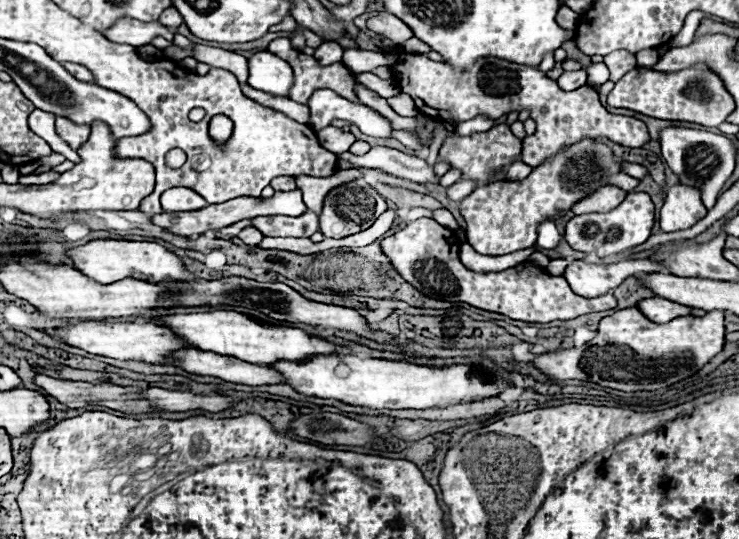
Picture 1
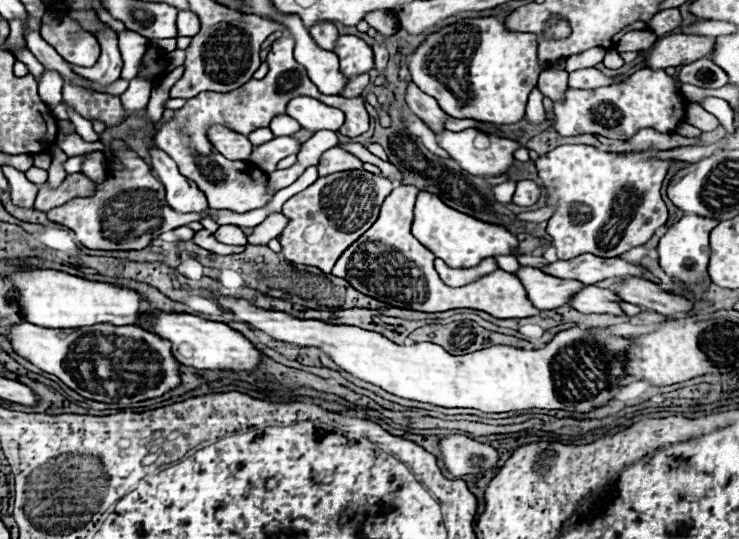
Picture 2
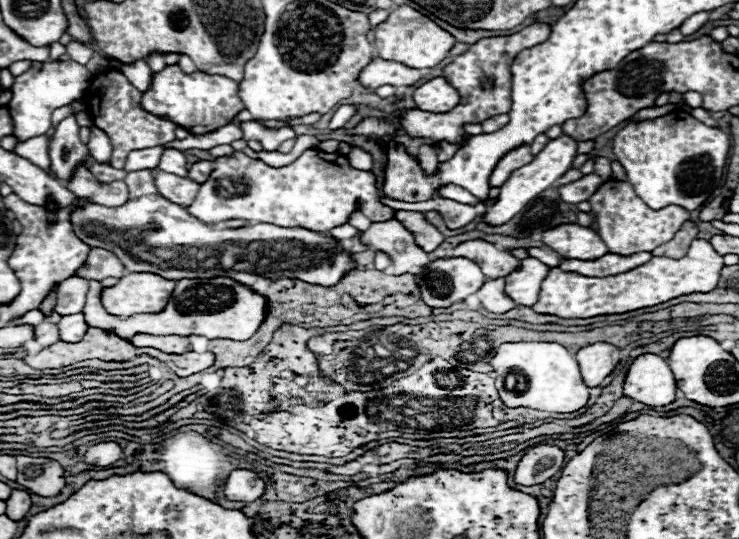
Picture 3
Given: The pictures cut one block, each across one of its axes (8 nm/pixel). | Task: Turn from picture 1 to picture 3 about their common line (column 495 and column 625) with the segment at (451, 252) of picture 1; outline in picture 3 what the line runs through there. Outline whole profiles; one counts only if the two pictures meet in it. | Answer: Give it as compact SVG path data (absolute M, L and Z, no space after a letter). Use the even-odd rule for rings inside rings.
M696 238L692 240L692 246L684 258L674 260L666 256L654 256L648 264L642 264L634 270L616 276L588 278L580 274L562 272L560 268L550 268L540 288L540 300L532 306L532 310L538 314L554 314L560 318L592 318L600 314L622 314L660 304L682 294L710 292L718 284L722 266L722 258L718 252L714 252L712 244L708 240Z

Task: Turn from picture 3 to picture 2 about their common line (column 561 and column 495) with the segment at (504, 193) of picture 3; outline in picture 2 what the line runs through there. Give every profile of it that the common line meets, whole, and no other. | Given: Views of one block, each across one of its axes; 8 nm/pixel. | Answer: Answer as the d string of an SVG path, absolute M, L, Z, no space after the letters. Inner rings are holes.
M468 128L462 132L442 132L438 134L438 144L472 176L482 176L482 178L492 178L500 174L508 174L508 170L514 166L514 152L522 146L516 140L508 138L498 138L492 134L484 134L476 128Z

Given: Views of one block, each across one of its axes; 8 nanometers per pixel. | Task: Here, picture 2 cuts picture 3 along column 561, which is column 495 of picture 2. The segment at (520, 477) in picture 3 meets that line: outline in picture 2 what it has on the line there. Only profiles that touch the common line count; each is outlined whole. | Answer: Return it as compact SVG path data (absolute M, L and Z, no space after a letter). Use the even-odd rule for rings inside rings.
M446 436L440 440L440 448L444 454L444 464L454 476L482 474L498 468L498 450L468 436Z

